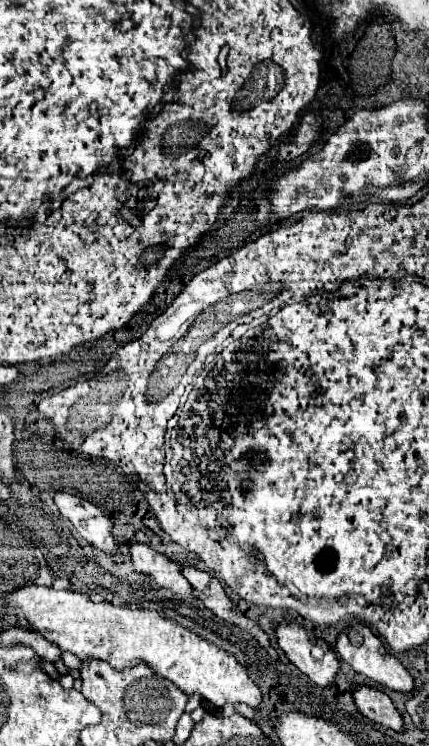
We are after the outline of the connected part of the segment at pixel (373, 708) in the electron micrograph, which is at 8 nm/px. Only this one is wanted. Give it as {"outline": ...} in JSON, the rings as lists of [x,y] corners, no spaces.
{"outline":[[[356,686],[352,690],[354,704],[360,714],[370,718],[376,724],[382,724],[392,730],[402,730],[402,716],[392,704],[392,700],[380,692],[378,688],[368,688],[368,686]]]}

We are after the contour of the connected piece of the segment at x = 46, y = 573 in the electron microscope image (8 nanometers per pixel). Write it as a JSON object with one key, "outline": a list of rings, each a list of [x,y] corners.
{"outline":[[[40,558],[40,568],[38,570],[38,578],[34,581],[35,585],[39,586],[50,586],[52,582],[54,582],[54,578],[52,578],[52,571],[48,564],[44,564],[42,562],[42,558]]]}

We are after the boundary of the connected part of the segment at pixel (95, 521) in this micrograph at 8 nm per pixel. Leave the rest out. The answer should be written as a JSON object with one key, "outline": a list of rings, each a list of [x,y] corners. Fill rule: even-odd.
{"outline":[[[56,492],[54,496],[60,514],[74,524],[74,528],[78,530],[78,534],[84,536],[84,540],[104,552],[118,550],[118,544],[110,532],[114,524],[96,504],[68,492]]]}

